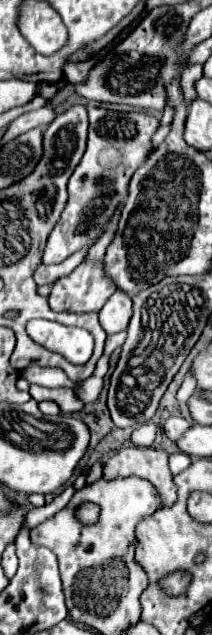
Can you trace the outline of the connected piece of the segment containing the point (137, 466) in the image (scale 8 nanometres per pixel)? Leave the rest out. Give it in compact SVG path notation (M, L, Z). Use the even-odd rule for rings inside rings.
M138 446L122 448L104 466L104 478L116 478L116 476L146 478L156 486L162 506L172 506L176 502L176 486L172 482L172 472L168 470L166 450L138 448Z

